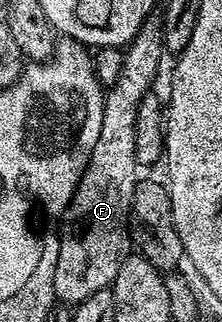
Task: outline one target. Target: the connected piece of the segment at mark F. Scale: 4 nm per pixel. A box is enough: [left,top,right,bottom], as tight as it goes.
[52,18,165,306]

